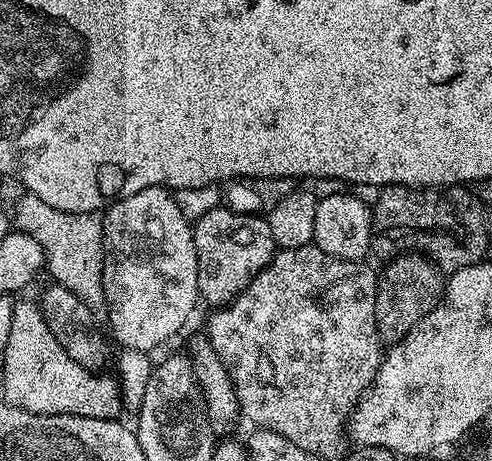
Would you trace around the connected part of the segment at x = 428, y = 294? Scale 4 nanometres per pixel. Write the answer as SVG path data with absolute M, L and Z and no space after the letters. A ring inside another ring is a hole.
M418 253L397 255L384 267L383 275L381 271L378 276L375 320L380 344L394 345L443 302L445 275L426 255Z

